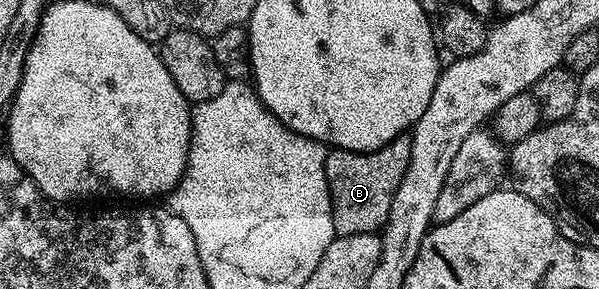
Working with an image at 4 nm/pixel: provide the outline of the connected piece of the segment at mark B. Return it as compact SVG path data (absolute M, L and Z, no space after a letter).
M395 137L377 151L354 153L332 148L325 159L325 175L331 192L333 227L338 235L357 235L382 230L387 223L389 207L397 187L409 167L411 138Z

